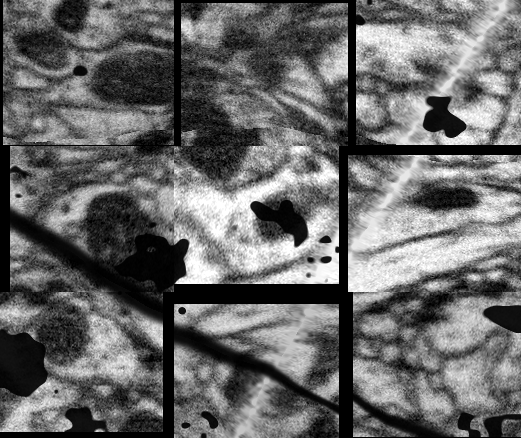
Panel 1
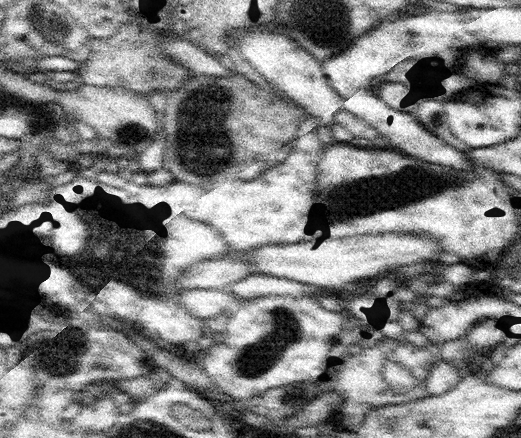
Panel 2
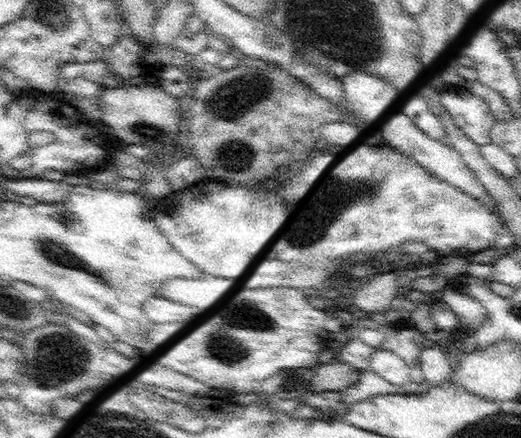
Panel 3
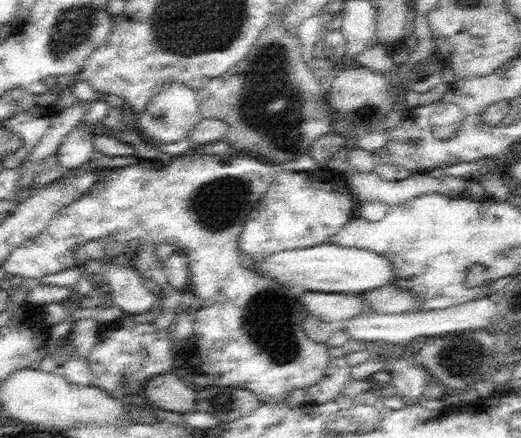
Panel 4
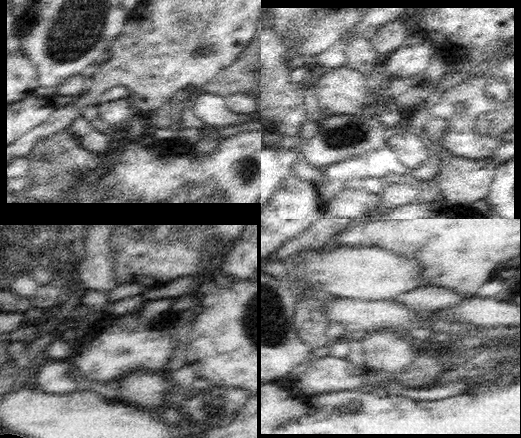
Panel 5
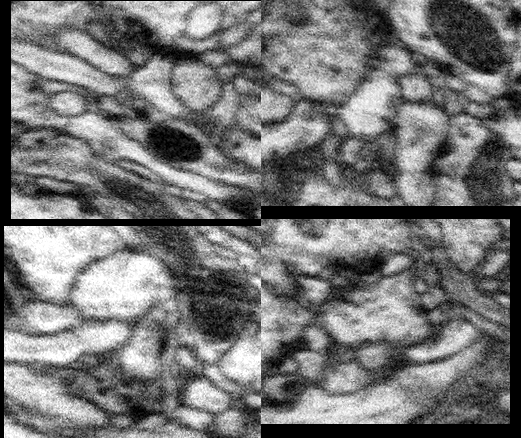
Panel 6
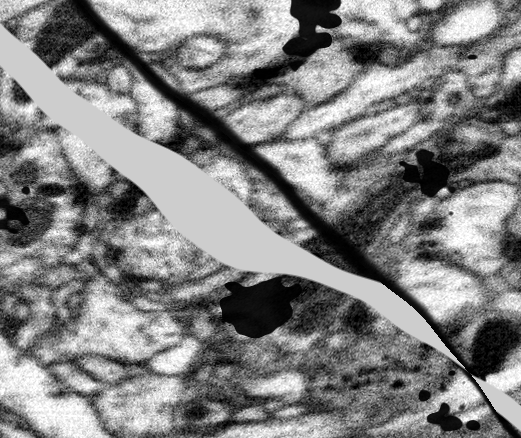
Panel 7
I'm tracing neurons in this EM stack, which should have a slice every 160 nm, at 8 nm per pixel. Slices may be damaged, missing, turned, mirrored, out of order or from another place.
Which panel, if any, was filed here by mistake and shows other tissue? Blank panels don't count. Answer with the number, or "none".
none

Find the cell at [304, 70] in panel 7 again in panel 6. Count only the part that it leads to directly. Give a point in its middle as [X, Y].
[199, 85]

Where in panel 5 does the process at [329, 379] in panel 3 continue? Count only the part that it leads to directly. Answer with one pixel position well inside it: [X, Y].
[148, 391]

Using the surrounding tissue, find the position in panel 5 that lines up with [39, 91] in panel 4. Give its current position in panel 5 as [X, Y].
[49, 80]

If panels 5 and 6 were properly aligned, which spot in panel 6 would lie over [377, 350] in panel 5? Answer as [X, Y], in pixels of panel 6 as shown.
[140, 371]

